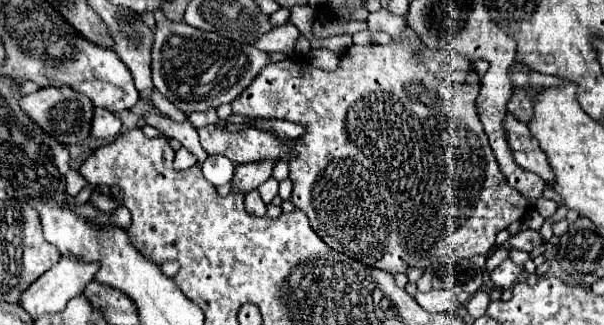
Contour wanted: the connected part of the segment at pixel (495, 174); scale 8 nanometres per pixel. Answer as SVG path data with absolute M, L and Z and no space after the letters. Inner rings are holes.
M406 29L406 39L394 39L390 45L366 45L366 47L356 47L352 45L350 51L340 55L340 63L336 71L324 71L316 65L312 65L308 59L304 57L288 57L284 61L266 65L256 79L250 83L250 87L246 87L246 91L242 91L242 95L238 95L230 105L232 105L232 113L234 115L242 115L242 117L250 117L250 119L284 119L284 121L292 121L292 123L300 123L304 125L306 133L300 135L298 139L284 143L278 141L272 133L268 131L260 131L260 129L248 129L248 131L238 131L238 133L226 133L220 127L208 125L198 129L200 135L200 143L202 149L208 155L224 155L228 157L232 163L236 165L244 165L244 163L256 163L256 161L286 161L288 163L288 171L290 171L290 181L294 183L294 193L292 193L292 203L294 207L302 209L308 219L312 229L316 231L316 235L330 245L334 251L340 251L364 265L370 267L378 267L390 273L398 273L398 271L406 271L408 267L428 267L434 259L438 257L446 257L446 255L454 255L454 257L472 257L472 255L486 255L492 251L496 235L506 229L512 221L520 221L526 217L526 205L528 201L524 199L522 193L518 193L514 187L508 185L506 177L502 175L498 161L492 153L492 147L488 145L488 137L482 129L482 123L478 119L476 113L476 97L480 91L480 75L472 69L472 65L466 63L466 59L462 59L462 55L430 55L430 51L422 51L422 47L418 47L418 39L414 39L414 31ZM412 51L418 51L424 55L422 63L416 63L412 59Z

